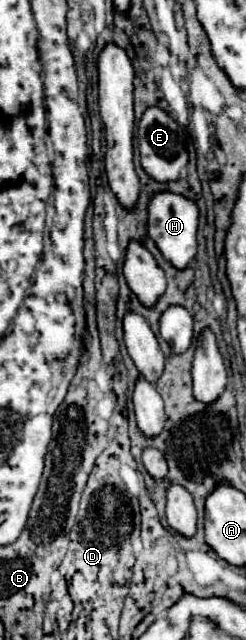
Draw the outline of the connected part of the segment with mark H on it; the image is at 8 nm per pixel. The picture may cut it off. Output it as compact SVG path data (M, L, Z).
M155 193L149 203L149 237L157 243L163 257L177 269L185 269L197 253L197 205L175 193Z

